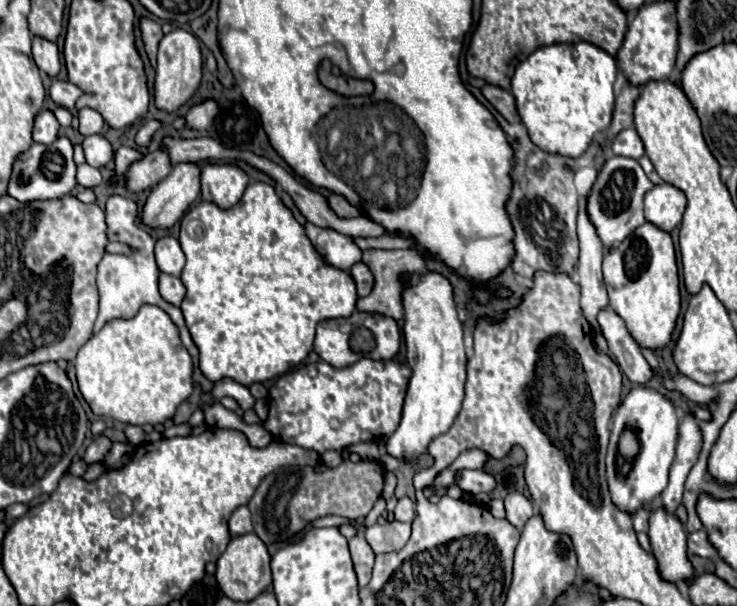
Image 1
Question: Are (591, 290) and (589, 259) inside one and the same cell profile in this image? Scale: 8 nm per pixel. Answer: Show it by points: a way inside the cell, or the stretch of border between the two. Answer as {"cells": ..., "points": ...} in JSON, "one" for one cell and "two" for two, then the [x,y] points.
{"cells":"one","points":[[587,274]]}

